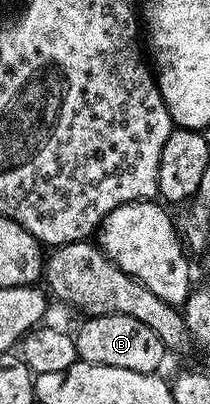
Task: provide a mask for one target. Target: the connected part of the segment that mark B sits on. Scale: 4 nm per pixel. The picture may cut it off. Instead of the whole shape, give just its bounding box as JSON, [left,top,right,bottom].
[75,313,166,373]

